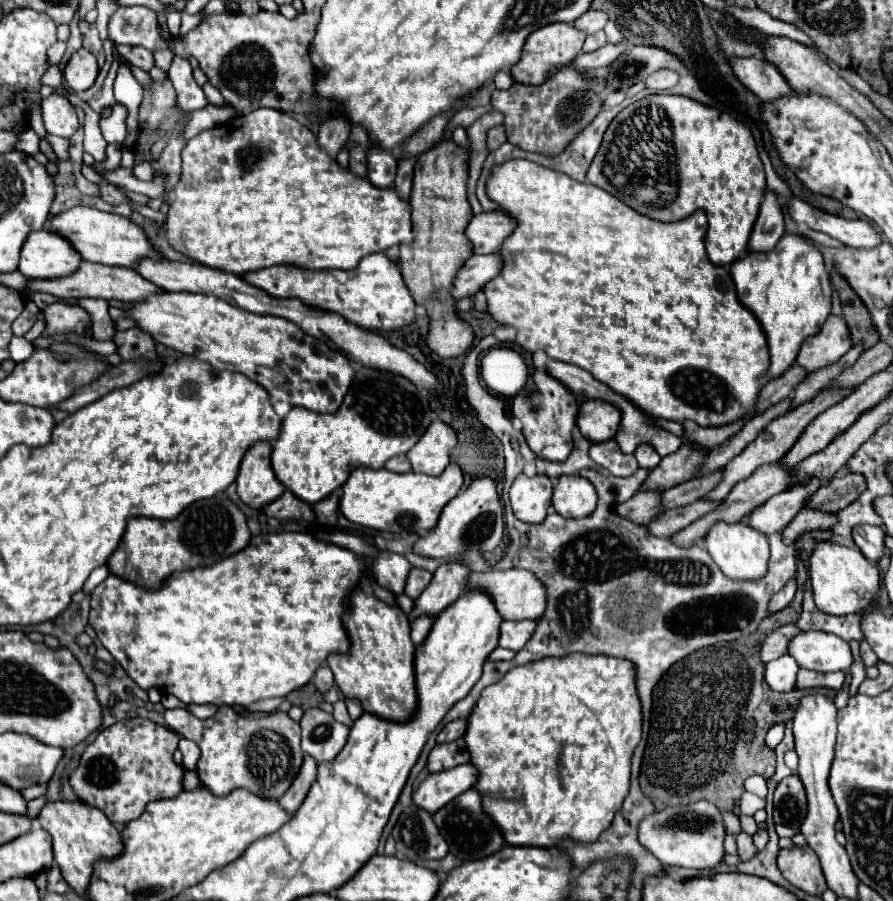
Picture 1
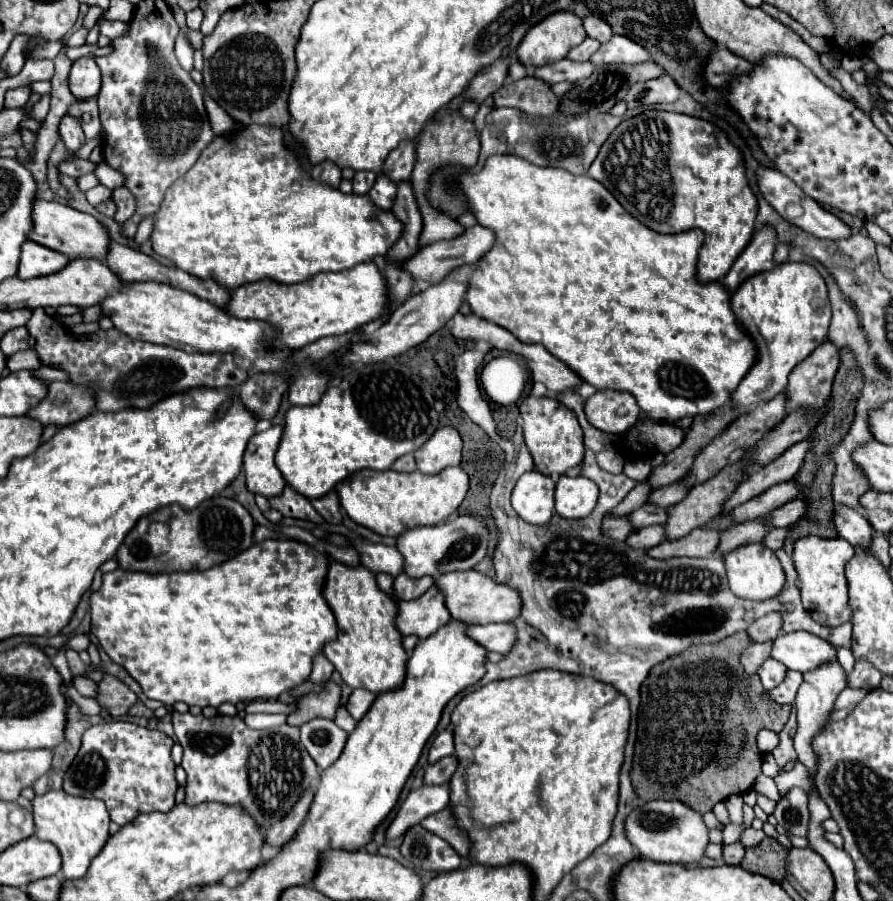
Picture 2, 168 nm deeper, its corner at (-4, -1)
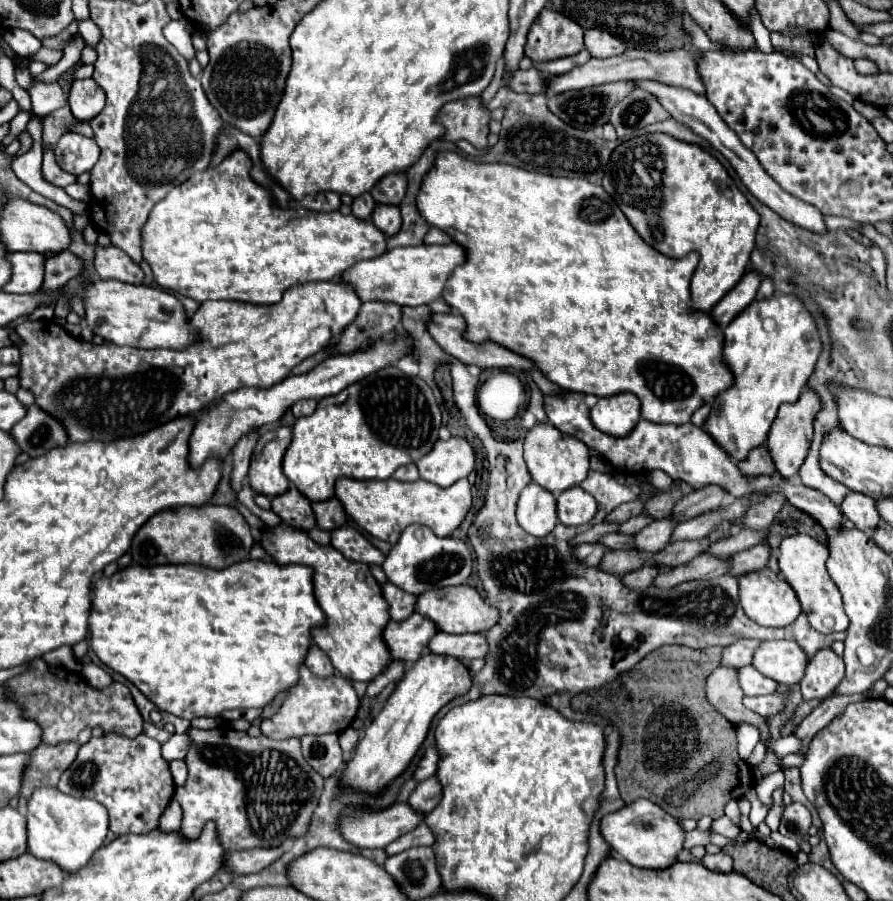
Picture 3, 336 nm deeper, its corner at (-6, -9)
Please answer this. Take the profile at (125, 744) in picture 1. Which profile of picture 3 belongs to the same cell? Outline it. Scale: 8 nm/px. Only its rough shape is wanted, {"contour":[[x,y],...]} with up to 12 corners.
{"contour":[[103,734],[81,746],[61,792],[145,834],[173,800],[161,744]]}

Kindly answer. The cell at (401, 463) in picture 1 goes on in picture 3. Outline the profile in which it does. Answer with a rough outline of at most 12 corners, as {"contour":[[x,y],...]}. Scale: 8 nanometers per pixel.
{"contour":[[415,464],[401,466],[395,474],[395,480],[413,482],[419,480]]}

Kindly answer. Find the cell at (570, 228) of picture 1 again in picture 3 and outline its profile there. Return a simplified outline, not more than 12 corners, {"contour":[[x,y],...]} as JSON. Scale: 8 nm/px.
{"contour":[[437,156],[471,342],[643,418],[731,388],[699,258],[599,184]]}

